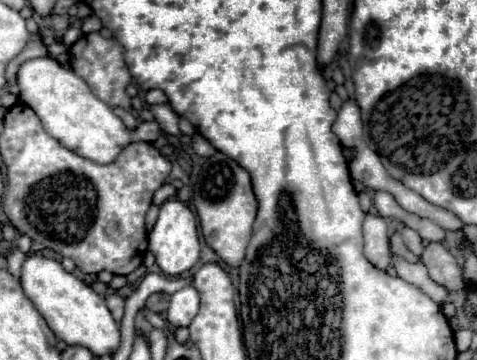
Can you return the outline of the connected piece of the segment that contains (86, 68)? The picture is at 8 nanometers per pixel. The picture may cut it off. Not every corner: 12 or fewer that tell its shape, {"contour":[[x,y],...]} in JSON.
{"contour":[[84,34],[70,66],[108,106],[130,110],[122,44]]}

